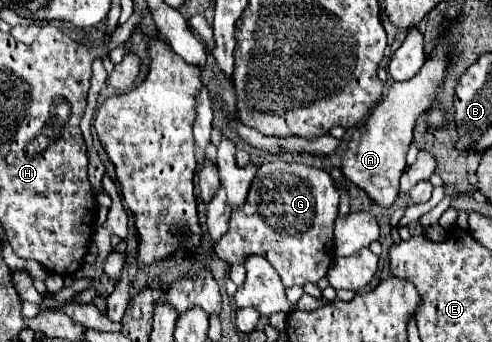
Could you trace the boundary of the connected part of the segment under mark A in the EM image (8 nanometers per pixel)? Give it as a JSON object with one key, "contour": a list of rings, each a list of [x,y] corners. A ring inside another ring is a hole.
{"contour":[[[445,44],[437,46],[437,50],[423,64],[423,68],[419,70],[417,76],[413,76],[411,80],[405,80],[405,82],[393,82],[389,92],[381,98],[381,102],[375,106],[375,110],[367,118],[367,122],[353,132],[345,152],[341,156],[343,176],[351,184],[361,188],[381,208],[389,208],[397,198],[399,178],[405,170],[405,154],[413,140],[415,120],[423,112],[427,112],[433,98],[437,96],[441,82],[445,80],[447,64],[449,64],[445,58],[447,52],[449,52],[449,46],[445,46]]]}

